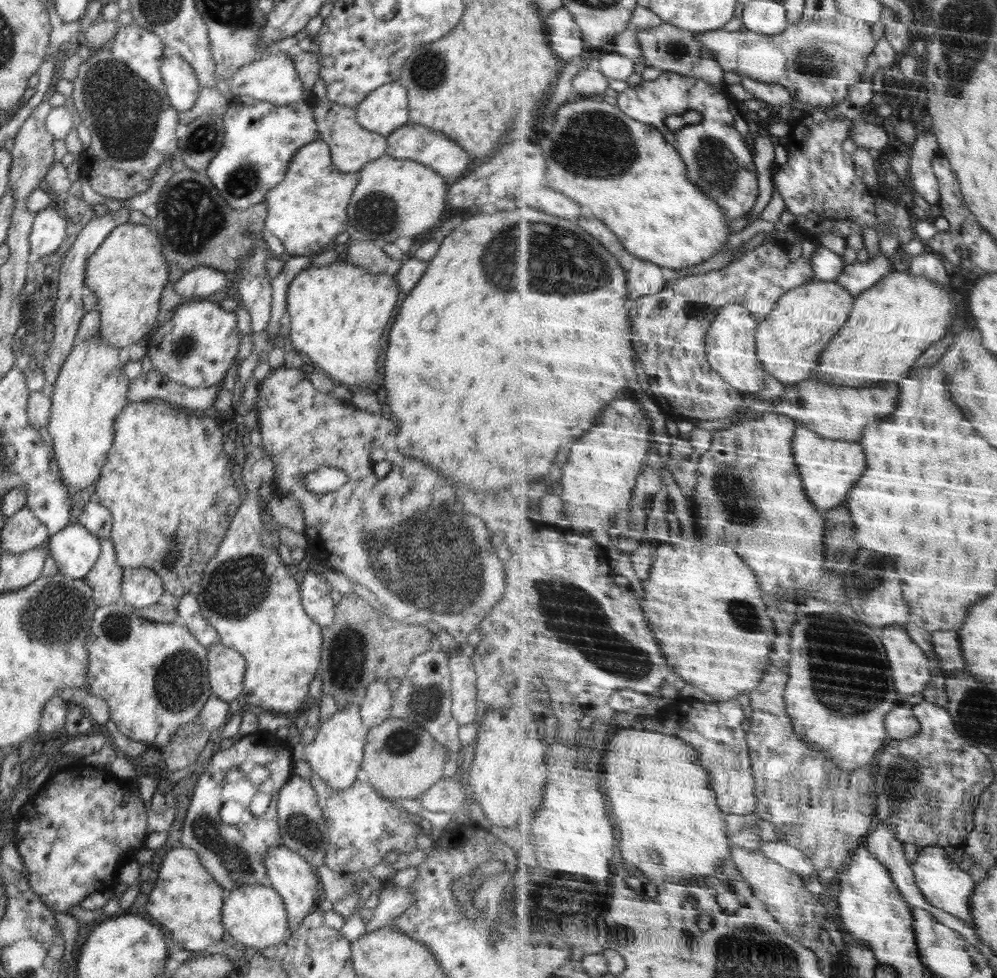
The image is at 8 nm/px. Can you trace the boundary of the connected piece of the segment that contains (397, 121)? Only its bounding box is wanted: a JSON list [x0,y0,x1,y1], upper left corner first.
[356,82,410,138]

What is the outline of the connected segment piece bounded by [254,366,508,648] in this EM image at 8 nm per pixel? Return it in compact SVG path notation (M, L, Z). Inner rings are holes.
M285 366L278 367L268 371L268 375L259 382L258 396L255 400L255 408L258 410L258 431L261 433L260 446L270 455L274 466L274 476L272 480L272 493L278 493L282 498L291 498L296 500L304 511L305 516L305 531L303 535L303 544L308 546L311 555L319 559L320 562L335 571L341 572L351 582L366 587L370 592L376 595L376 599L382 604L382 613L386 614L393 620L408 624L408 625L424 625L429 622L436 622L440 625L442 631L448 633L454 638L458 648L467 644L468 635L480 626L480 622L488 616L488 612L492 607L502 600L502 595L506 592L507 583L504 580L506 576L502 562L496 556L496 550L490 542L492 533L488 530L483 520L477 516L472 516L467 513L460 501L457 499L454 486L448 480L444 480L438 471L417 458L408 458L404 456L396 446L396 432L398 432L398 422L394 418L385 418L382 414L371 413L365 410L360 410L352 403L341 402L332 392L322 393L318 391L310 382L310 366L302 366L299 368L287 368ZM377 462L390 462L392 468L384 478L378 478L374 473L374 465ZM321 466L331 466L332 468L342 469L347 475L348 480L345 485L342 485L337 491L322 493L318 495L306 488L304 477L313 470L318 470ZM382 498L387 498L387 503L382 505Z

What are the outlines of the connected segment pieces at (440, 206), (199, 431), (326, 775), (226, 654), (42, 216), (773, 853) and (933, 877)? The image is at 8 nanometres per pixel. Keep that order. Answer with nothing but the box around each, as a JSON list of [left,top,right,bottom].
[[348,156,448,244],[94,400,241,599],[292,705,366,789],[207,642,245,704],[29,207,66,258],[761,841,817,878],[912,847,979,928]]

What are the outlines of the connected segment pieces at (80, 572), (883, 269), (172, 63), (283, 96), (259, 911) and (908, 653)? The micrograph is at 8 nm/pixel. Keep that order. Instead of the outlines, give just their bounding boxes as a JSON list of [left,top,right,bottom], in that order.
[[48,525,100,579],[836,253,894,297],[161,51,201,113],[230,51,304,106],[221,885,292,948],[881,626,932,702]]

